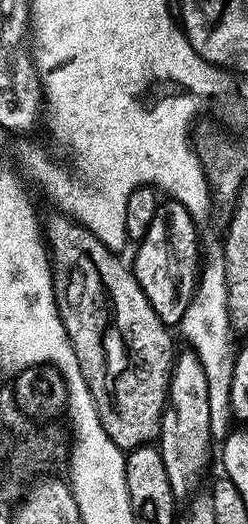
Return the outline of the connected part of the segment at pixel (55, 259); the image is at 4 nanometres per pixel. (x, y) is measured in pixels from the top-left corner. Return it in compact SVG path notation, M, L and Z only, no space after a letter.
M53 213L49 222L45 221L42 233L50 247L52 268L52 288L56 297L56 307L62 324L70 336L70 344L78 356L82 376L92 387L94 408L98 408L98 420L106 428L106 436L118 444L122 451L133 450L157 441L160 432L160 417L164 403L168 401L168 379L172 376L174 349L169 327L158 320L154 308L132 275L129 263L120 259L117 251L106 248L98 236L91 234L85 226L72 221L67 214Z

